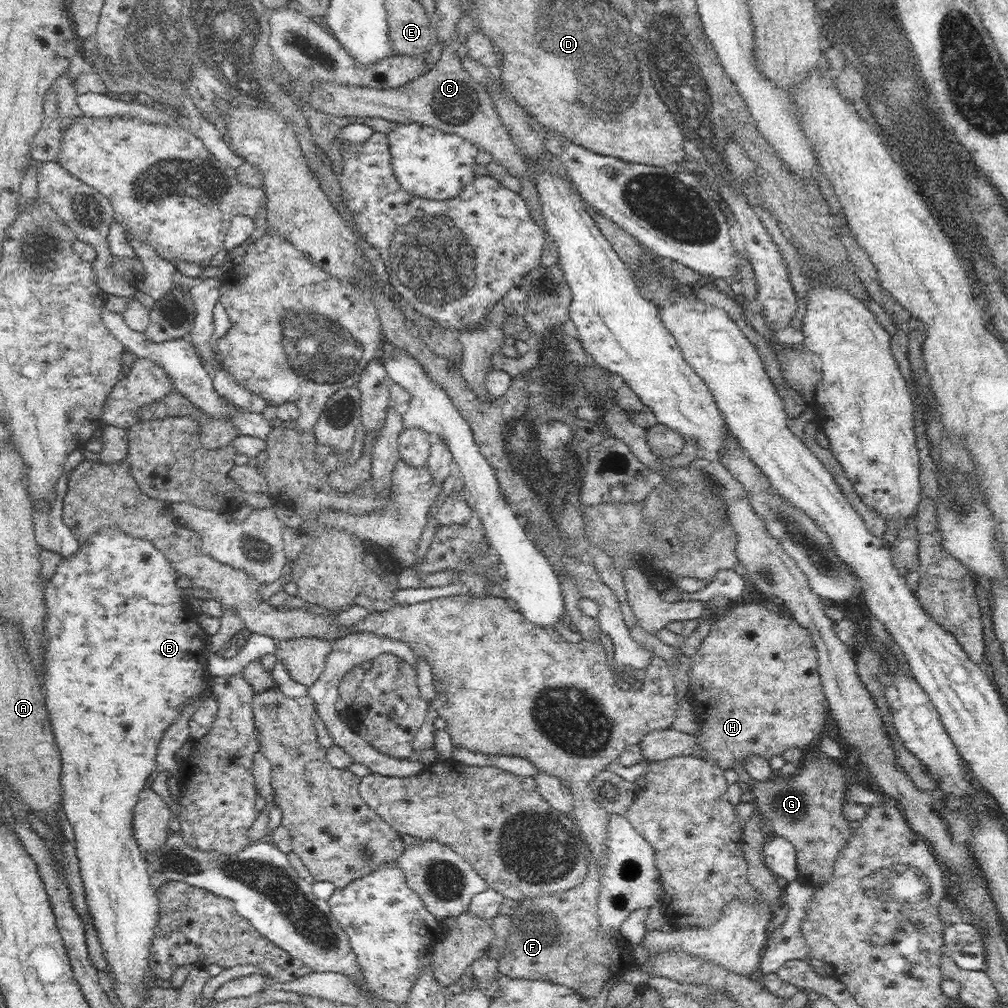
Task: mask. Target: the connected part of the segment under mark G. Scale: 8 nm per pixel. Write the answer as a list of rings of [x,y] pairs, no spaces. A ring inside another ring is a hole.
[[[815,743],[805,750],[795,775],[775,773],[767,781],[745,785],[745,790],[754,795],[757,814],[762,819],[768,819],[776,835],[794,844],[798,882],[813,886],[830,882],[834,862],[854,834],[854,828],[842,813],[848,784],[843,760],[826,755],[819,743]]]

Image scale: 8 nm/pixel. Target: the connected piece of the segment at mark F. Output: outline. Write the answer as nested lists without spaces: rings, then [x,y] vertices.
[[[590,856],[588,872],[578,886],[566,892],[518,901],[516,910],[510,914],[508,940],[502,944],[508,954],[498,960],[498,972],[513,979],[561,984],[576,990],[586,999],[598,996],[607,980],[637,965],[631,958],[631,941],[624,934],[620,936],[622,944],[619,944],[617,938],[599,928],[599,894],[600,871]]]

